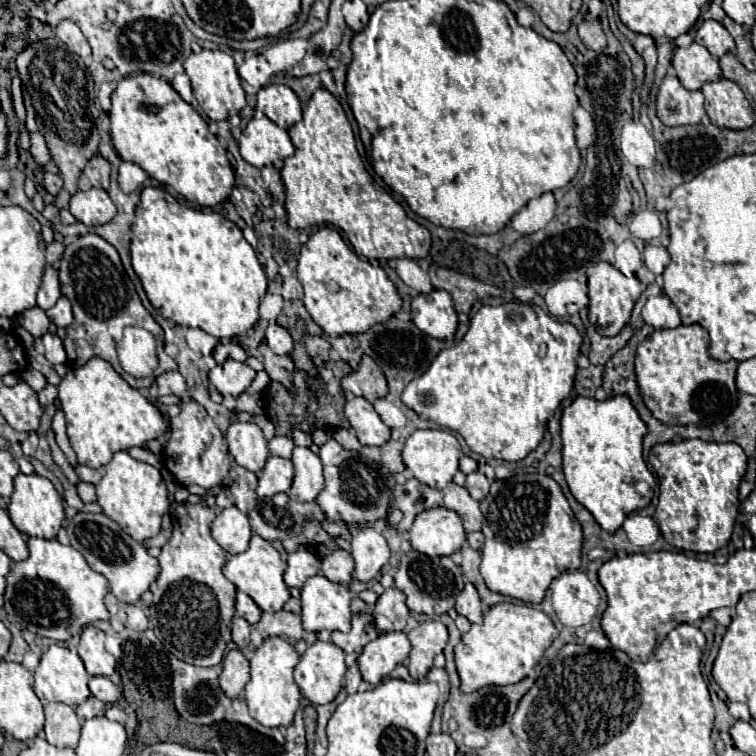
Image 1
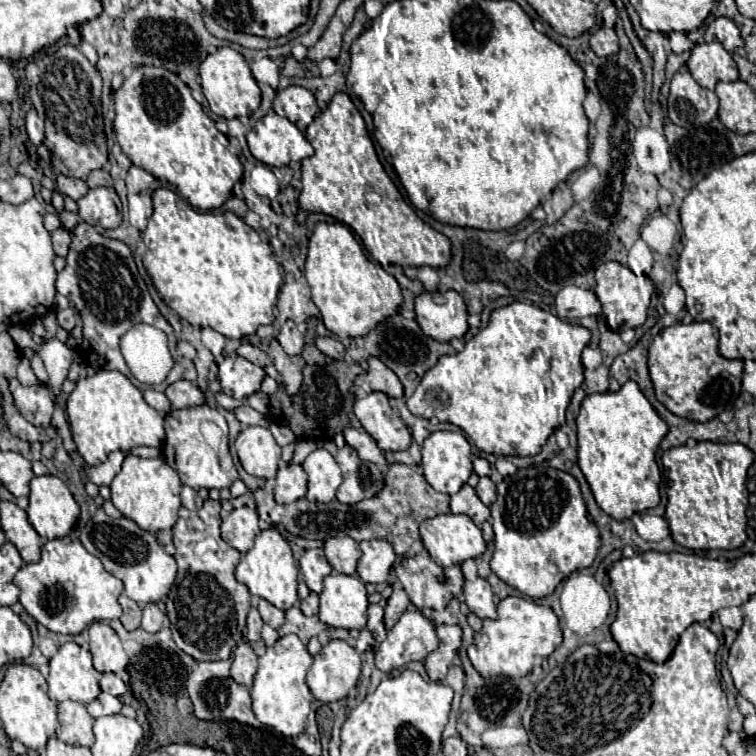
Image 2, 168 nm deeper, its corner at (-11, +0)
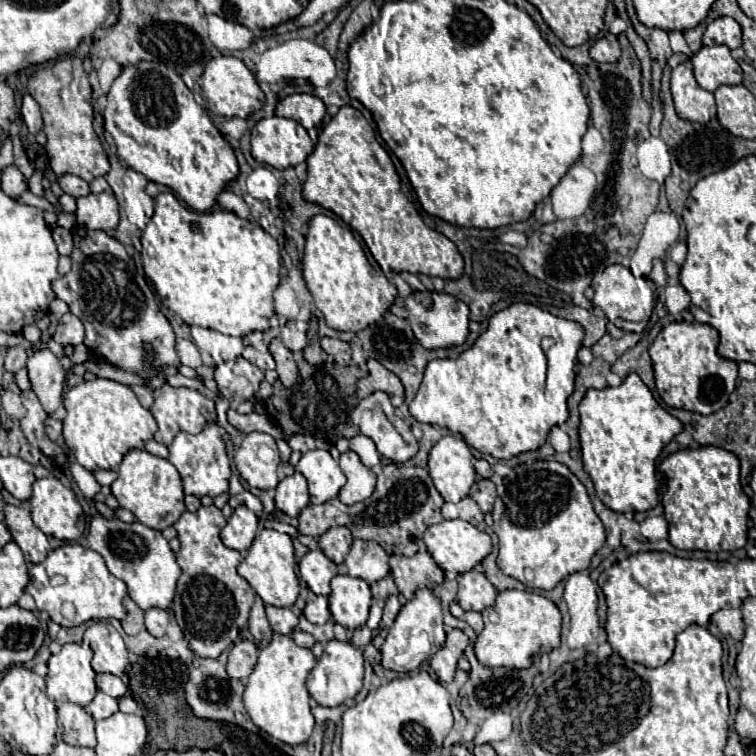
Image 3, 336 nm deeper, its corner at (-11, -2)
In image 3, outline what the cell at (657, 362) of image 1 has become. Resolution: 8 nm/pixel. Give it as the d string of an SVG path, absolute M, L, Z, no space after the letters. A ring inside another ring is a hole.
M671 322L665 326L653 344L649 354L653 360L657 392L667 406L685 408L699 414L713 414L727 406L729 394L737 386L737 364L717 354L719 332L709 324L699 322Z

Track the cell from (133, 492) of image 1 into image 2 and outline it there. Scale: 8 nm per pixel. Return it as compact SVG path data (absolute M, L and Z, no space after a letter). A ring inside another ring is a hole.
M127 456L121 472L111 482L111 500L115 508L139 528L157 534L159 530L173 528L181 506L181 480L163 458Z

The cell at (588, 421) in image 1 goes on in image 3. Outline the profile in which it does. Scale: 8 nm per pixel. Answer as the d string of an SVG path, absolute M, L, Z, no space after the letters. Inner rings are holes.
M631 372L617 388L607 386L603 390L587 390L579 402L579 412L583 466L603 504L615 512L647 512L655 508L659 502L655 460L663 446L683 430L681 420L659 406L651 390L635 372Z

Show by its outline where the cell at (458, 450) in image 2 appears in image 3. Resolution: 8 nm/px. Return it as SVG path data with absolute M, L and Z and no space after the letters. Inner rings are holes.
M445 436L433 446L429 476L445 502L459 502L469 494L475 482L475 468L473 454L461 436Z

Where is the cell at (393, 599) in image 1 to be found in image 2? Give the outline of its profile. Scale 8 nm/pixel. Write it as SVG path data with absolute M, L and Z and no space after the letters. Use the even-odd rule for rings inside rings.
M393 590L393 594L387 600L387 606L385 606L385 628L391 630L409 606L411 606L411 600L409 600L407 592L405 590Z

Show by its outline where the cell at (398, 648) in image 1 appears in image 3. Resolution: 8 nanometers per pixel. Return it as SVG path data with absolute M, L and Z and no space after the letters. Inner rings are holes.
M419 588L415 592L415 598L409 600L397 614L397 618L385 638L385 644L381 648L381 656L383 656L381 664L383 664L383 668L395 670L399 674L411 672L423 660L431 658L443 644L445 644L445 630L443 630L441 600L429 588Z

